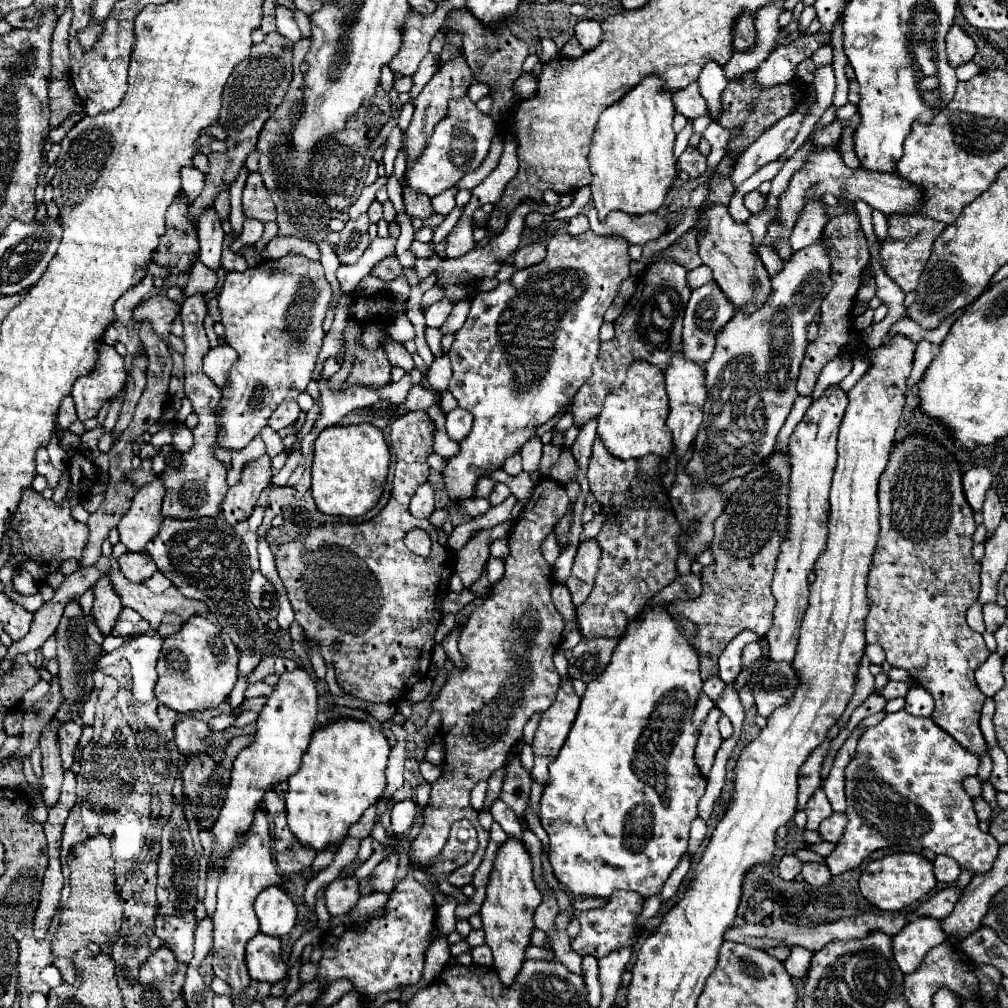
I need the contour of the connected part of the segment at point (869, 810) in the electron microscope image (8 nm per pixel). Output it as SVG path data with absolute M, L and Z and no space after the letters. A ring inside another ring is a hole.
M906 710L886 714L886 718L866 728L862 738L858 740L856 756L846 766L846 830L838 840L834 852L826 858L826 866L834 876L854 870L868 858L874 850L888 846L914 846L928 848L936 854L946 854L960 864L962 870L976 874L986 874L992 870L1000 844L992 834L984 834L978 828L978 818L972 808L972 798L962 788L962 778L976 776L980 766L980 758L962 748L950 734L938 728L932 718L912 716Z

